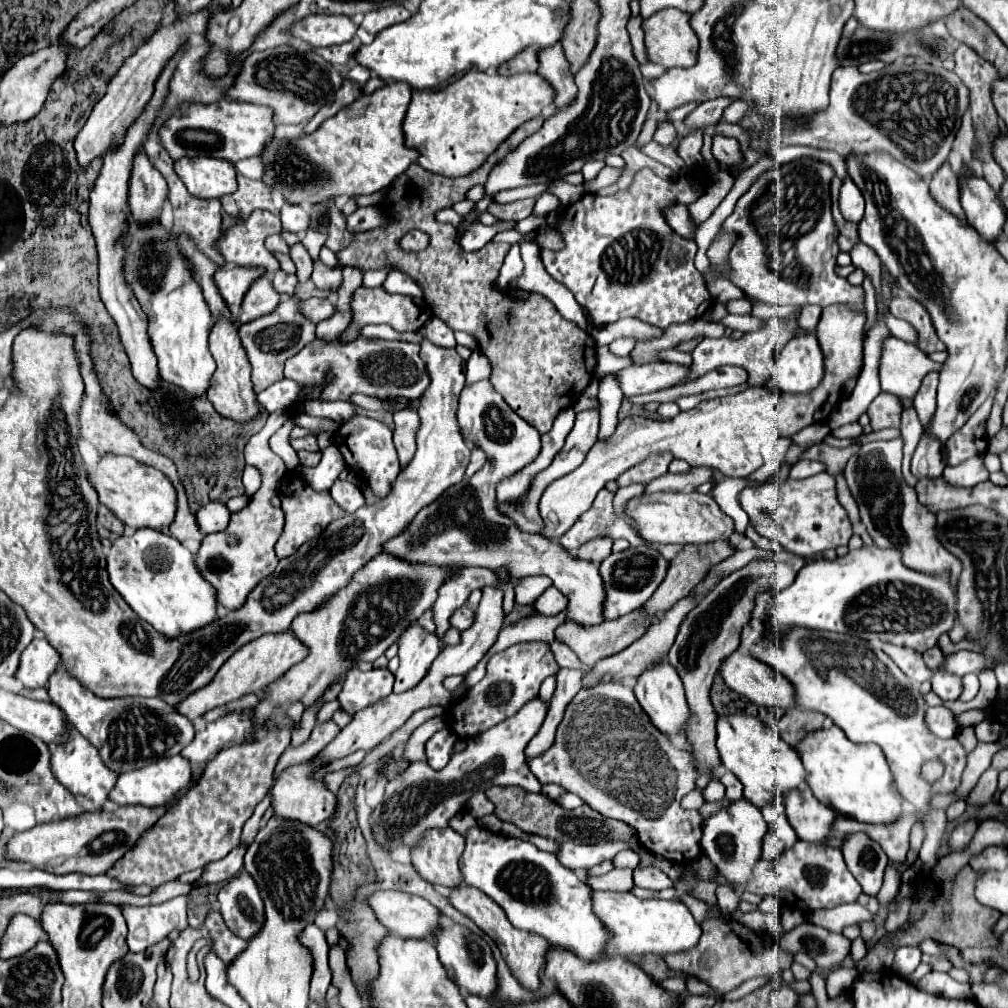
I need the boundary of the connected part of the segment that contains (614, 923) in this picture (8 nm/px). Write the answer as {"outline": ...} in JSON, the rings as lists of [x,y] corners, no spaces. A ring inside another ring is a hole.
{"outline":[[[596,891],[592,895],[594,913],[600,921],[610,929],[612,939],[608,941],[608,955],[668,955],[682,953],[698,945],[700,941],[700,925],[694,921],[690,909],[682,899],[638,899],[632,893],[612,893],[612,891]]]}

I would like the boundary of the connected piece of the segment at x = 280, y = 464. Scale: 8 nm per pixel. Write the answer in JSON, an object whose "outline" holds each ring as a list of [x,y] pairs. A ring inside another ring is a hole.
{"outline":[[[270,413],[264,429],[248,441],[244,449],[246,463],[260,469],[262,487],[250,497],[250,503],[242,511],[232,513],[232,519],[226,531],[212,533],[202,539],[202,547],[196,555],[200,573],[218,591],[218,603],[230,611],[240,609],[244,601],[248,599],[250,591],[260,583],[260,579],[268,577],[278,565],[274,545],[284,529],[284,515],[282,515],[282,509],[276,509],[270,505],[270,497],[276,495],[276,487],[282,475],[286,473],[286,465],[276,453],[272,453],[272,449],[268,447],[268,439],[272,433],[276,433],[284,425],[284,421],[286,421],[286,413]]]}

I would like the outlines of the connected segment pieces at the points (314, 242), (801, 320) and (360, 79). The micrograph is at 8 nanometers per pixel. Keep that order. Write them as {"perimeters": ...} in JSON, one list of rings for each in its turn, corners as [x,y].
{"perimeters":[[[[314,233],[314,235],[306,235],[304,239],[302,239],[302,243],[306,245],[306,249],[310,251],[310,257],[312,259],[316,259],[318,257],[318,251],[320,251],[320,247],[324,245],[324,241],[326,241],[326,235],[324,233]]],[[[808,305],[800,311],[798,315],[798,325],[806,331],[814,331],[816,329],[816,323],[818,323],[818,317],[820,317],[820,307],[818,305]]],[[[354,65],[350,71],[348,71],[348,75],[346,75],[350,81],[354,81],[354,83],[358,83],[358,85],[362,85],[366,79],[370,79],[370,71],[366,69],[366,67],[360,67],[360,65]]]]}

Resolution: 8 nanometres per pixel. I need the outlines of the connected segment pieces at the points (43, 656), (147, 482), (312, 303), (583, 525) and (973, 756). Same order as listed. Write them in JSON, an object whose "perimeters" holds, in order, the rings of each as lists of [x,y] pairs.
{"perimeters":[[[[36,635],[20,655],[16,679],[30,689],[44,687],[48,683],[48,677],[58,669],[58,665],[60,653],[42,635]]],[[[102,457],[98,469],[90,473],[90,479],[98,491],[100,503],[104,503],[124,525],[132,529],[170,527],[176,517],[176,489],[172,481],[168,481],[168,477],[158,469],[142,465],[132,457]]],[[[306,299],[306,301],[298,301],[300,305],[300,313],[304,313],[304,317],[308,317],[312,323],[318,323],[322,319],[328,319],[334,313],[334,305],[330,303],[330,299]]],[[[602,489],[596,495],[594,505],[560,537],[560,543],[566,549],[572,551],[572,549],[584,545],[586,541],[590,541],[594,537],[606,537],[608,535],[612,539],[624,537],[634,547],[646,545],[646,541],[642,537],[636,537],[636,531],[632,529],[630,523],[626,523],[622,517],[616,517],[614,515],[612,497],[614,495],[610,491]]],[[[978,741],[976,749],[968,755],[968,765],[964,769],[964,775],[962,775],[962,783],[960,787],[956,789],[958,797],[960,799],[966,799],[970,789],[976,785],[976,781],[980,779],[980,775],[990,767],[990,761],[992,761],[992,755],[1000,749],[1002,745],[1000,743],[982,743]]]]}

